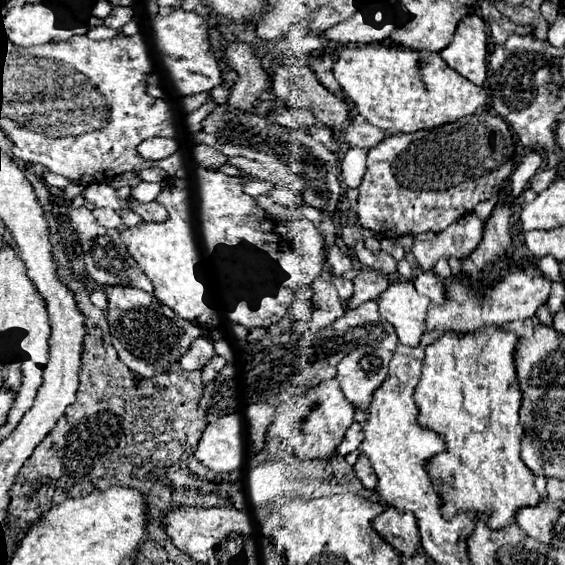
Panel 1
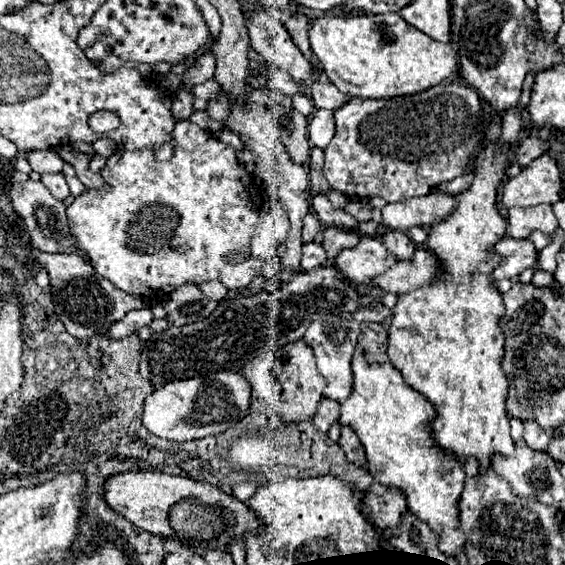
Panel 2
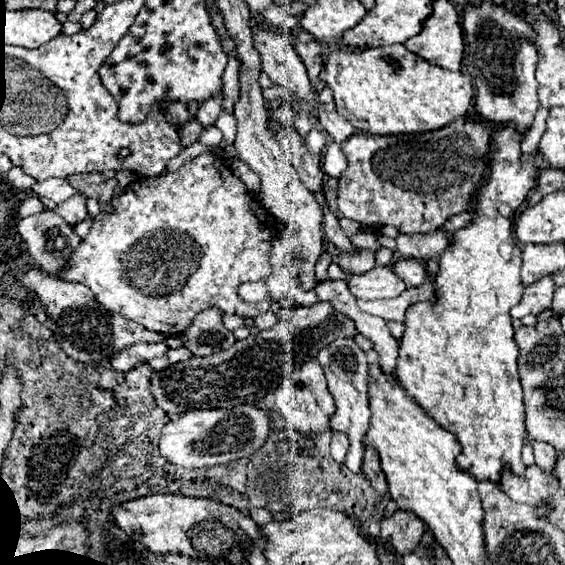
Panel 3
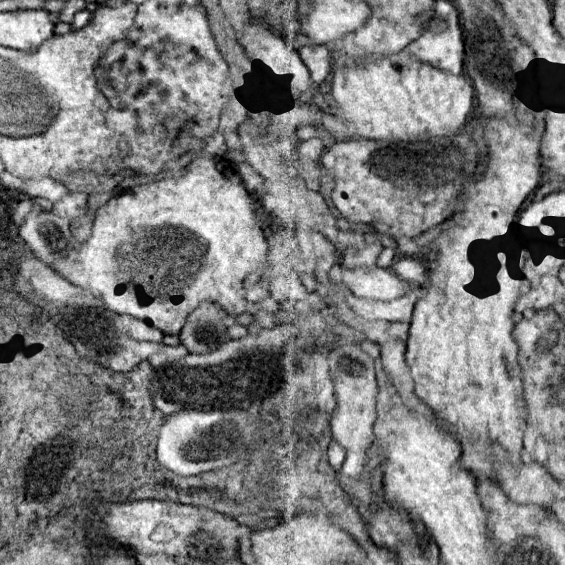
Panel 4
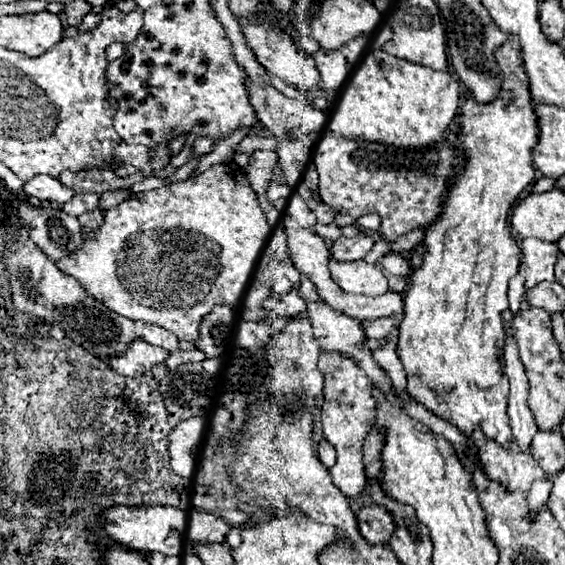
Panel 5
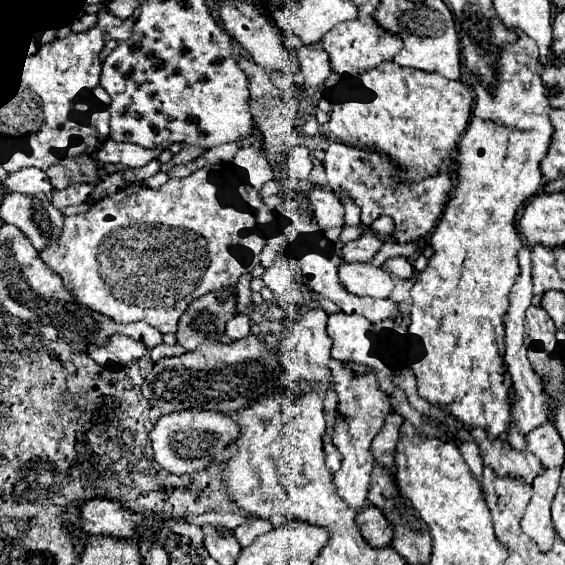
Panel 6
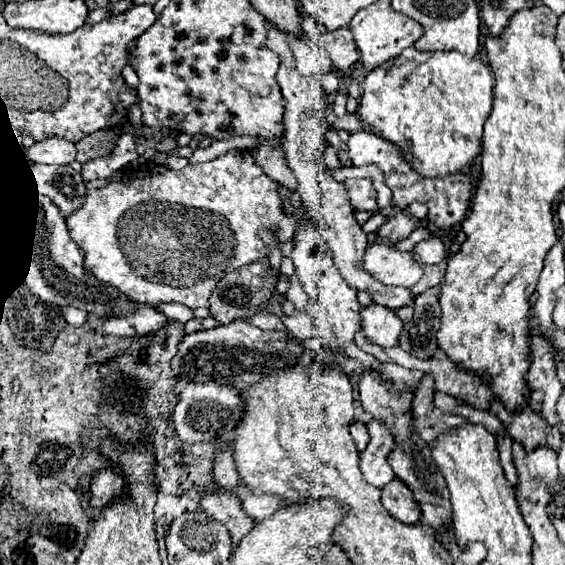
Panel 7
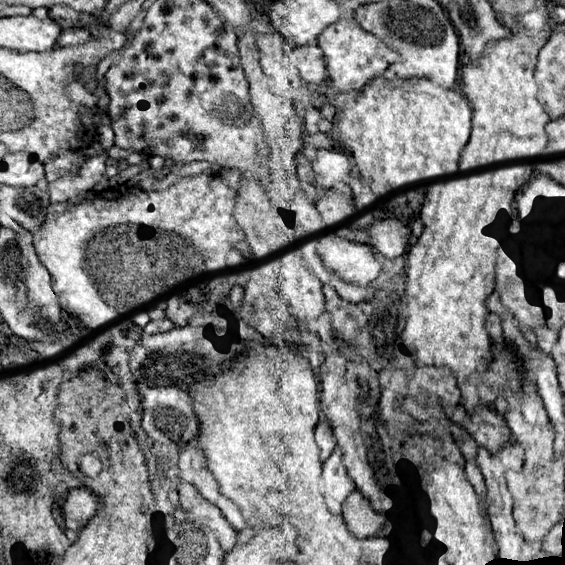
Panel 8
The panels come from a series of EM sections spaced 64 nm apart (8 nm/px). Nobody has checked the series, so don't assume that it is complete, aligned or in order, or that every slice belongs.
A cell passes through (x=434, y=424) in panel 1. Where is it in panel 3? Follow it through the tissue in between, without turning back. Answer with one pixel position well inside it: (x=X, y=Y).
(x=459, y=366)

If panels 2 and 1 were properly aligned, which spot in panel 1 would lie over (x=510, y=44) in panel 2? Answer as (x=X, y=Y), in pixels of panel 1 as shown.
(x=543, y=87)

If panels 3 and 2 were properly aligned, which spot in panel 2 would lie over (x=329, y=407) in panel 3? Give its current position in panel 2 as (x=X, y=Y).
(x=314, y=380)

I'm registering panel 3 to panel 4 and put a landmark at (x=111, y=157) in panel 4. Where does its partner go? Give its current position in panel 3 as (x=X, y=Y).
(x=114, y=156)

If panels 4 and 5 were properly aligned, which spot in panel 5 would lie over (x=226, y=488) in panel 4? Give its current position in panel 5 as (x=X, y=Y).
(x=213, y=483)

